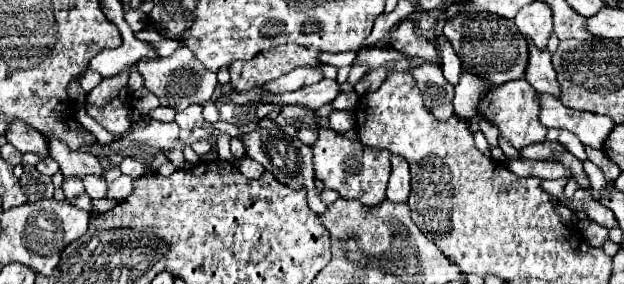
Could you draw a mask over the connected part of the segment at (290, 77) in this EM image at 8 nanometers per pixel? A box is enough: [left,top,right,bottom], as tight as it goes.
[264,67,322,95]

